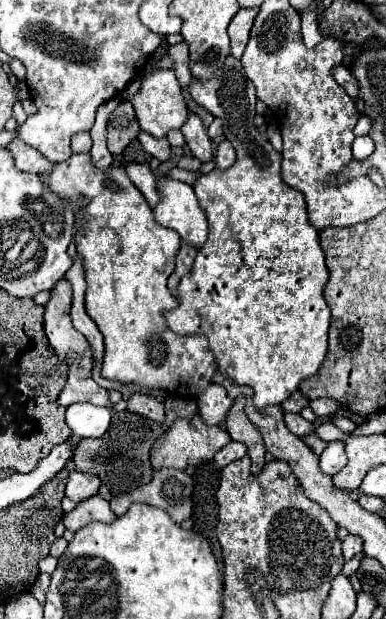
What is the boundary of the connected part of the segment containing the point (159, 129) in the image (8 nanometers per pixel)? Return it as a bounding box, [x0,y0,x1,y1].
[123,70,189,138]

